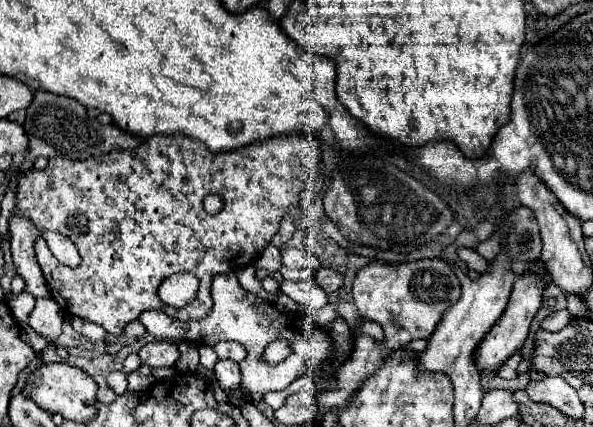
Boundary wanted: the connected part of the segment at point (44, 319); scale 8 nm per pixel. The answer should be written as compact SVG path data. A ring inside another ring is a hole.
M37 299L35 309L29 315L29 327L45 337L49 343L55 343L61 335L63 315L53 299Z

